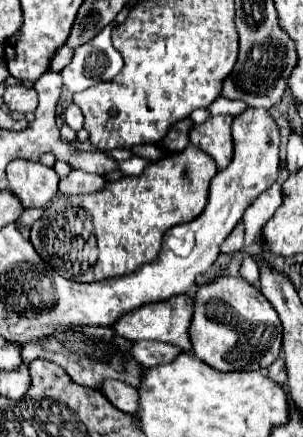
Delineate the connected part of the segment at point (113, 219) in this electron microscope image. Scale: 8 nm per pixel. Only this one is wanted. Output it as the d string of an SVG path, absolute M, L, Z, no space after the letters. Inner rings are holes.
M187 145L179 153L165 155L163 159L151 163L137 177L121 177L119 181L107 183L107 187L75 197L59 197L31 227L31 243L39 257L53 267L59 275L71 281L101 281L107 277L117 277L135 271L139 265L153 261L161 251L163 235L169 227L187 223L195 219L203 205L207 205L207 187L213 175L217 173L215 161L199 151L197 147Z

